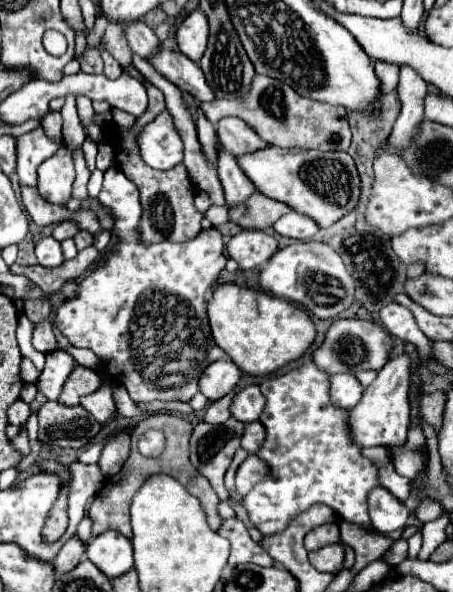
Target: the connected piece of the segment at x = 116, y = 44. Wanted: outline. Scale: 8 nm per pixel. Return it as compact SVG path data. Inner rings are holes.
M111 23L103 35L103 43L107 45L107 51L119 59L121 67L127 67L131 65L131 51L129 51L129 45L123 37L123 29L115 23Z

